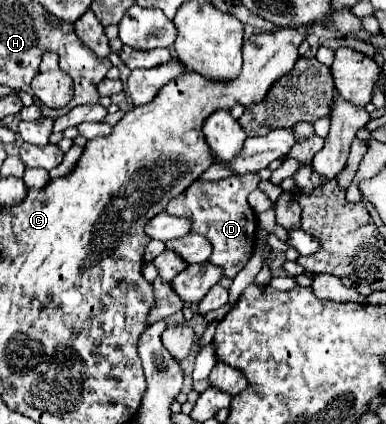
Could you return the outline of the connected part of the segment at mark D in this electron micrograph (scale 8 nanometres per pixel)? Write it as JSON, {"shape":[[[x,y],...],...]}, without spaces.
{"shape":[[[256,173],[236,175],[220,181],[196,181],[182,195],[172,199],[166,207],[170,215],[192,219],[192,231],[204,235],[212,243],[212,265],[224,267],[224,275],[236,277],[236,273],[248,263],[256,245],[256,213],[248,205],[246,197],[260,183]]]}

